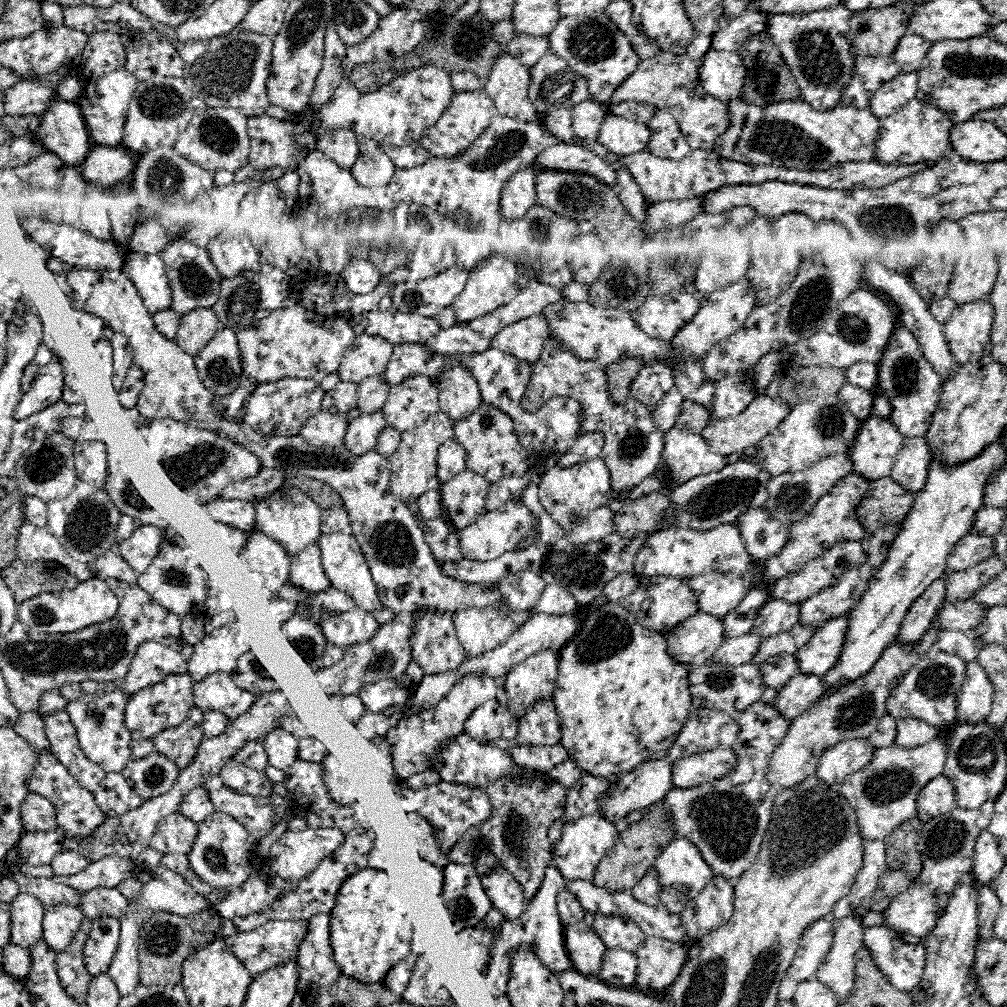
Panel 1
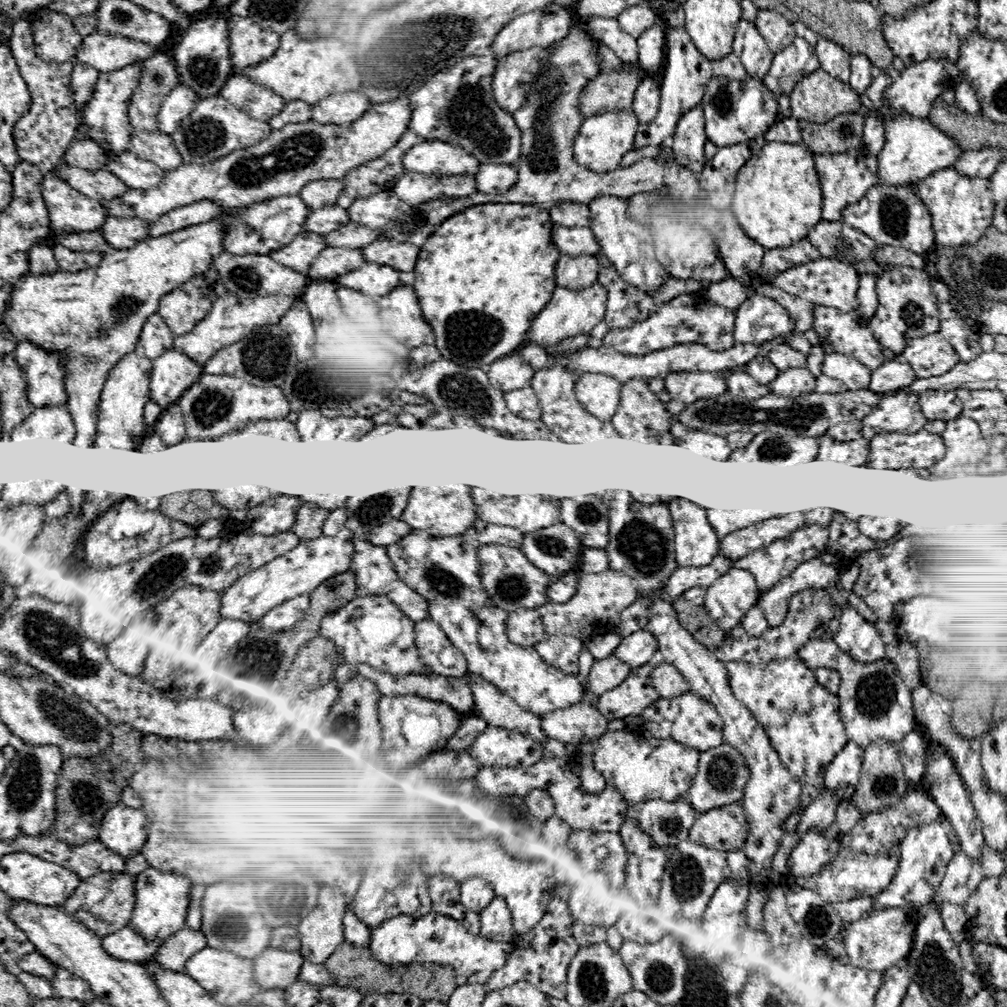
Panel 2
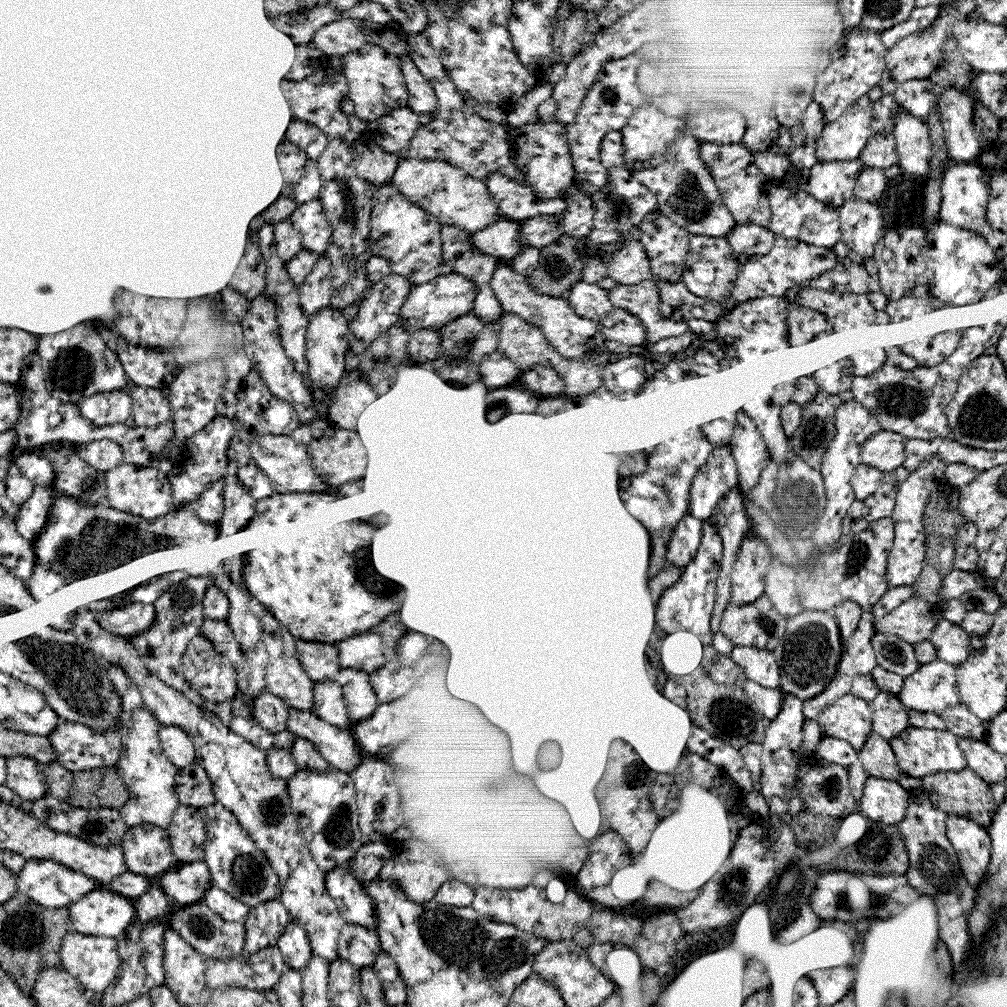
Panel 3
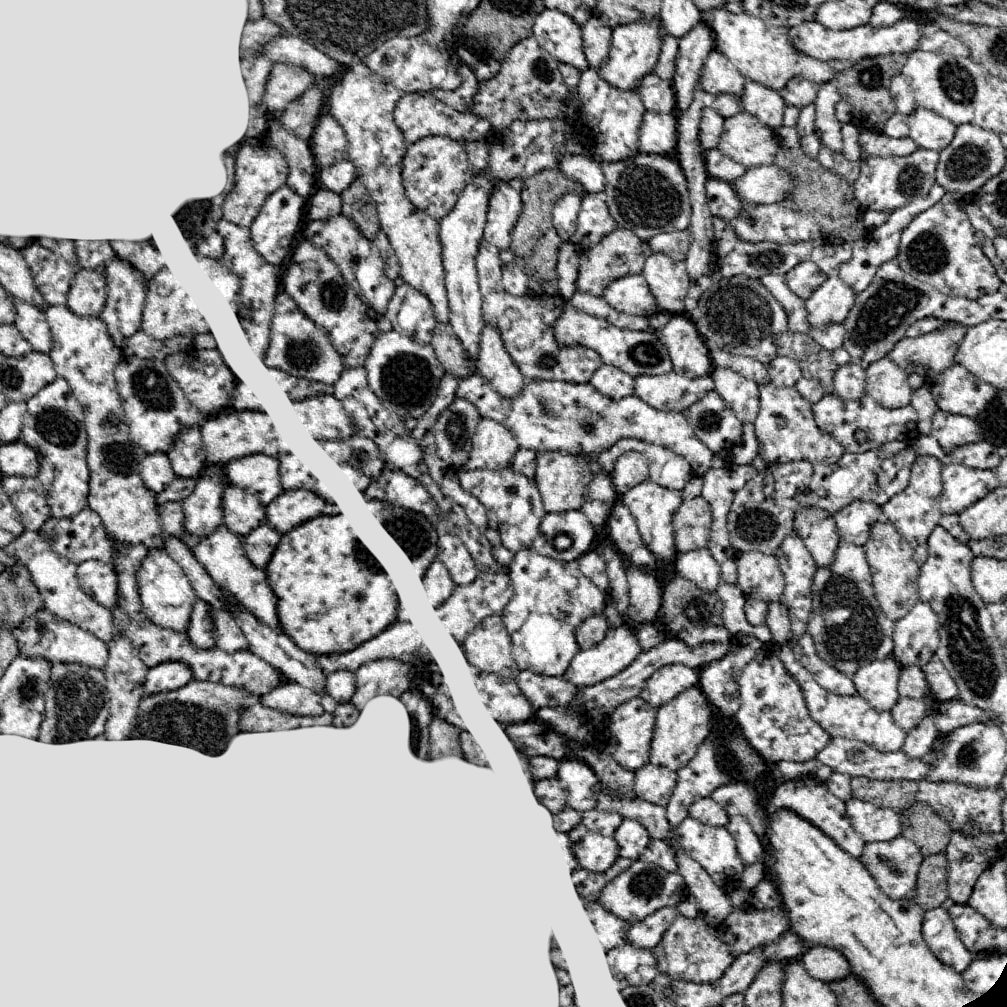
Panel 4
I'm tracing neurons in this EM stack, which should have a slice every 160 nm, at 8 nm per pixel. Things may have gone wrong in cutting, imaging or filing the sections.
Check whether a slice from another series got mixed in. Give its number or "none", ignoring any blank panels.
none

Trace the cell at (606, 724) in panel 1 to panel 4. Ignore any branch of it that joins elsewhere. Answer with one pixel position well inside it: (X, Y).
(338, 576)

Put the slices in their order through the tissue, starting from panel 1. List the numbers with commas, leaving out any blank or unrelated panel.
1, 2, 3, 4

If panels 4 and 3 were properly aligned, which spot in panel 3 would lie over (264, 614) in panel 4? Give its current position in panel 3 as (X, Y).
(267, 600)

